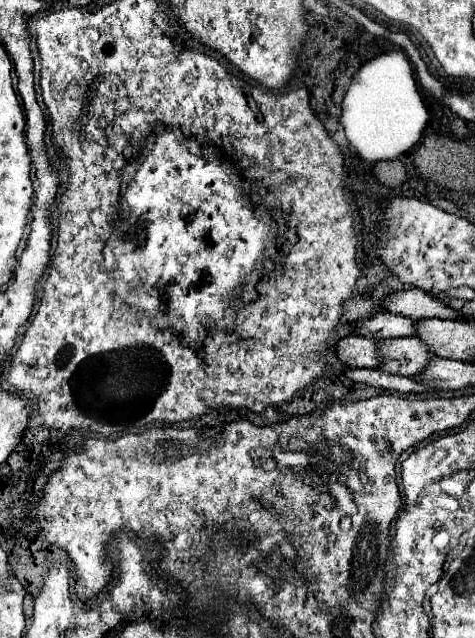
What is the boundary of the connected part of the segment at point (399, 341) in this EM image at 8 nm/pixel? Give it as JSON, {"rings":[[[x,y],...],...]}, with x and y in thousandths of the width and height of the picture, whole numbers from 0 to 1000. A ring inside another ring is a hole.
{"rings":[[[832,530],[815,533],[815,567],[806,567],[806,574],[798,577],[823,586],[878,589],[899,577],[912,561],[916,555],[886,530]]]}

